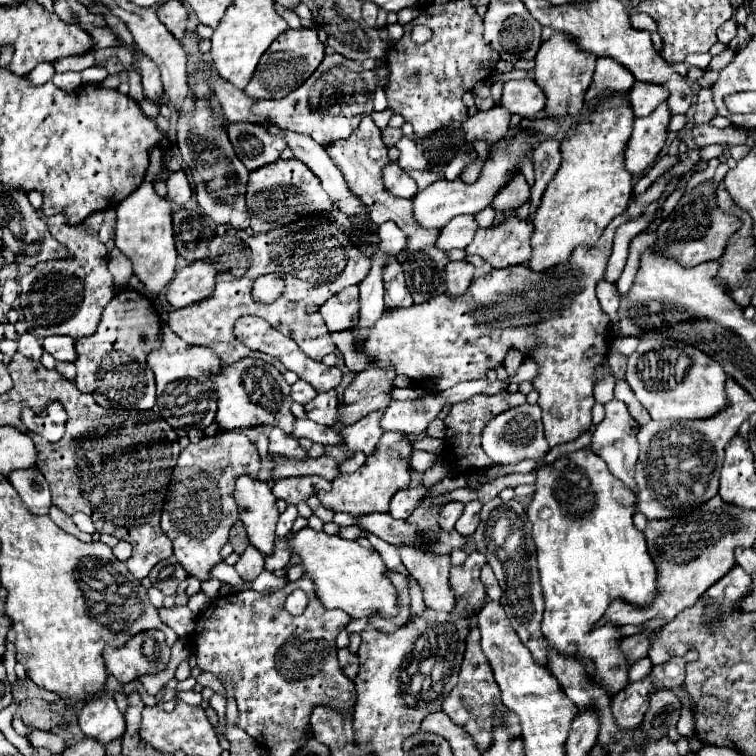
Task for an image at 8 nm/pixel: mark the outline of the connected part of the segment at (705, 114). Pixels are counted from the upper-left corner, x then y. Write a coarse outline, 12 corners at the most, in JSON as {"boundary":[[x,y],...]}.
{"boundary":[[711,89],[698,94],[695,125],[709,123],[717,115]]}

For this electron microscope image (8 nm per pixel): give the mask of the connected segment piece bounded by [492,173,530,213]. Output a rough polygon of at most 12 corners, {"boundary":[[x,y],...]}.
{"boundary":[[524,175],[494,197],[492,207],[500,213],[516,211],[530,199]]}

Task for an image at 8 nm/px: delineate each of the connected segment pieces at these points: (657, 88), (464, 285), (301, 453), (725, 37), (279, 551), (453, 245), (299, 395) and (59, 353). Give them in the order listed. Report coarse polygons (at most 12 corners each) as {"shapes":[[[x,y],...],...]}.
{"shapes":[[[636,81],[628,93],[634,115],[652,113],[670,91]],[[452,261],[446,267],[448,295],[462,295],[474,279],[474,265]],[[278,427],[270,431],[270,455],[304,461],[308,453],[298,439]],[[736,21],[718,29],[718,41],[728,45],[736,37]],[[276,539],[274,555],[265,557],[268,571],[284,569],[290,563],[286,539]],[[458,215],[442,227],[436,245],[464,249],[474,239],[474,215]],[[302,379],[292,385],[292,399],[300,405],[312,401],[316,393]],[[46,337],[44,349],[58,361],[76,361],[74,339]]]}

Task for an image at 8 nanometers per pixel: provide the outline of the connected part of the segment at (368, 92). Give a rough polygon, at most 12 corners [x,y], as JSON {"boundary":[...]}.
{"boundary":[[326,55],[288,97],[256,113],[320,145],[350,137],[372,103],[374,71],[356,73]]}

